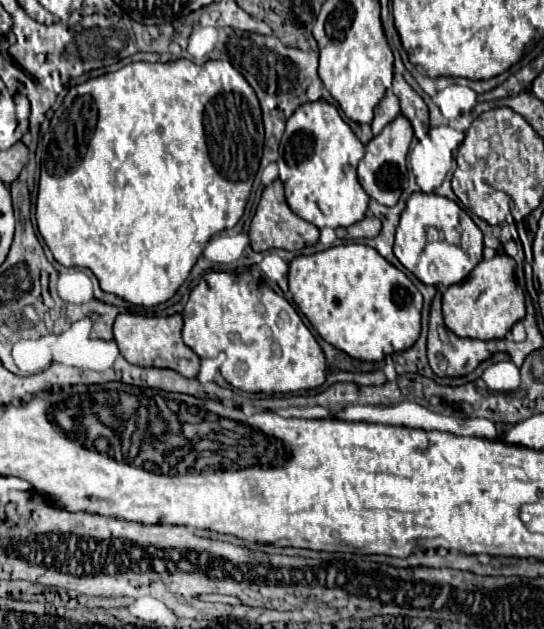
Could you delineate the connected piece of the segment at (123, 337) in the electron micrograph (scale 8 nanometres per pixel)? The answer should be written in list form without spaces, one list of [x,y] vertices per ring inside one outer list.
[[[118,314],[114,322],[114,340],[120,354],[136,366],[172,368],[186,378],[194,378],[200,370],[198,354],[182,342],[182,314],[172,316],[140,316],[140,314]]]

